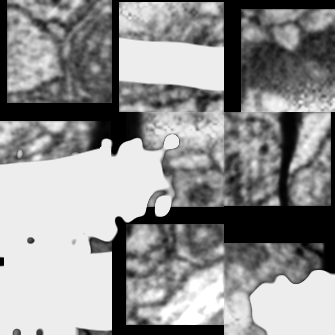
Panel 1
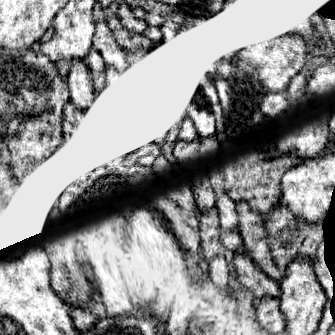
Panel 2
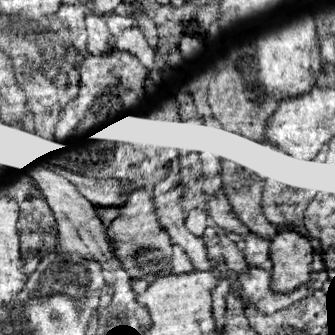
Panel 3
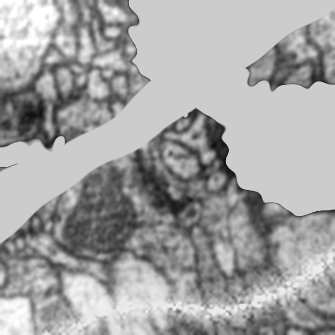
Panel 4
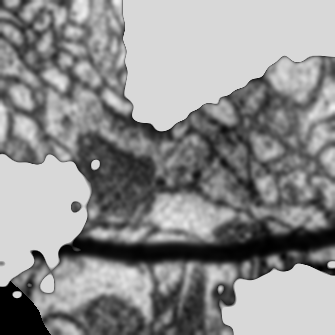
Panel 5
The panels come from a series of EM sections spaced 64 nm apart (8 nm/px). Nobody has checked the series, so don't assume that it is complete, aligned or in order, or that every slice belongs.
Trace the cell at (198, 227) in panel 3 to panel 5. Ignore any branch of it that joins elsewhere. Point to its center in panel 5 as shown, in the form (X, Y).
(266, 188)

